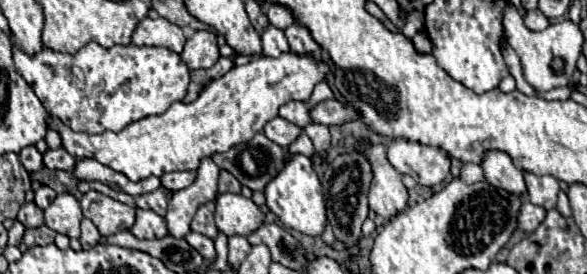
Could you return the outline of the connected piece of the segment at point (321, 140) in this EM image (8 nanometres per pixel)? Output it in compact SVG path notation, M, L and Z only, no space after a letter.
M311 123L311 125L305 127L305 133L307 133L309 139L313 141L313 147L315 147L317 153L323 153L323 151L329 149L329 145L331 145L331 133L329 133L329 127Z

